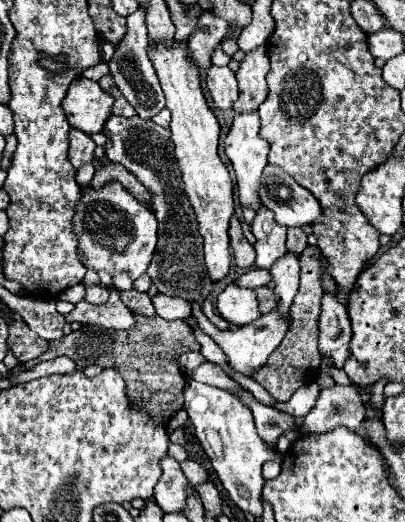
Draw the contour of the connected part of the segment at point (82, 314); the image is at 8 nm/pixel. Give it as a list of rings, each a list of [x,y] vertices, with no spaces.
[[[110,290],[110,297],[104,306],[92,306],[86,300],[80,300],[76,304],[74,312],[66,316],[68,322],[82,322],[82,324],[94,324],[102,328],[132,328],[132,312],[122,304],[116,290]]]

